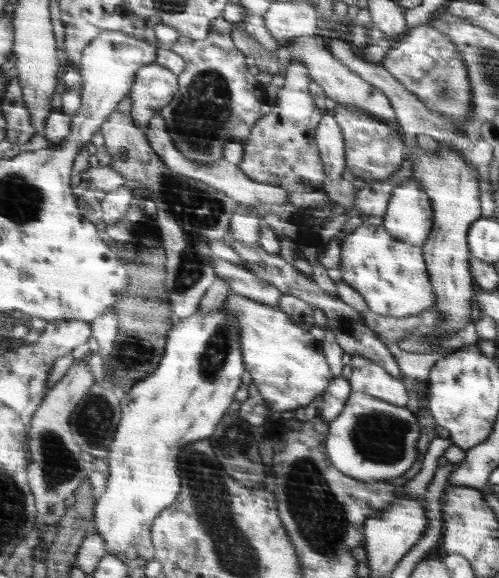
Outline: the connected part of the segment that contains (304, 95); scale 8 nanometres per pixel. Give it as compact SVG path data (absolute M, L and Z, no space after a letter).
M290 61L283 73L285 83L276 100L269 106L269 114L257 121L252 133L243 143L243 158L239 168L247 177L258 182L277 185L279 188L297 193L321 191L326 179L324 162L316 143L316 130L324 111L317 107L309 85L312 83L307 68L301 61Z

